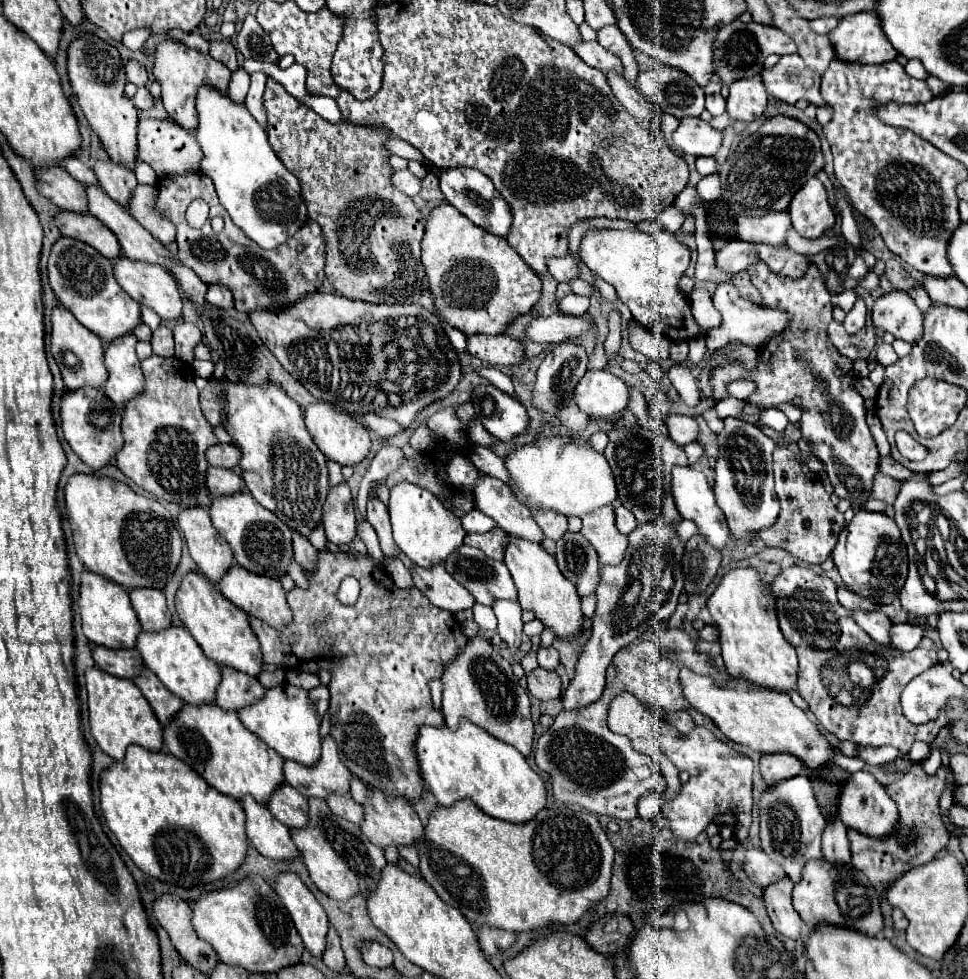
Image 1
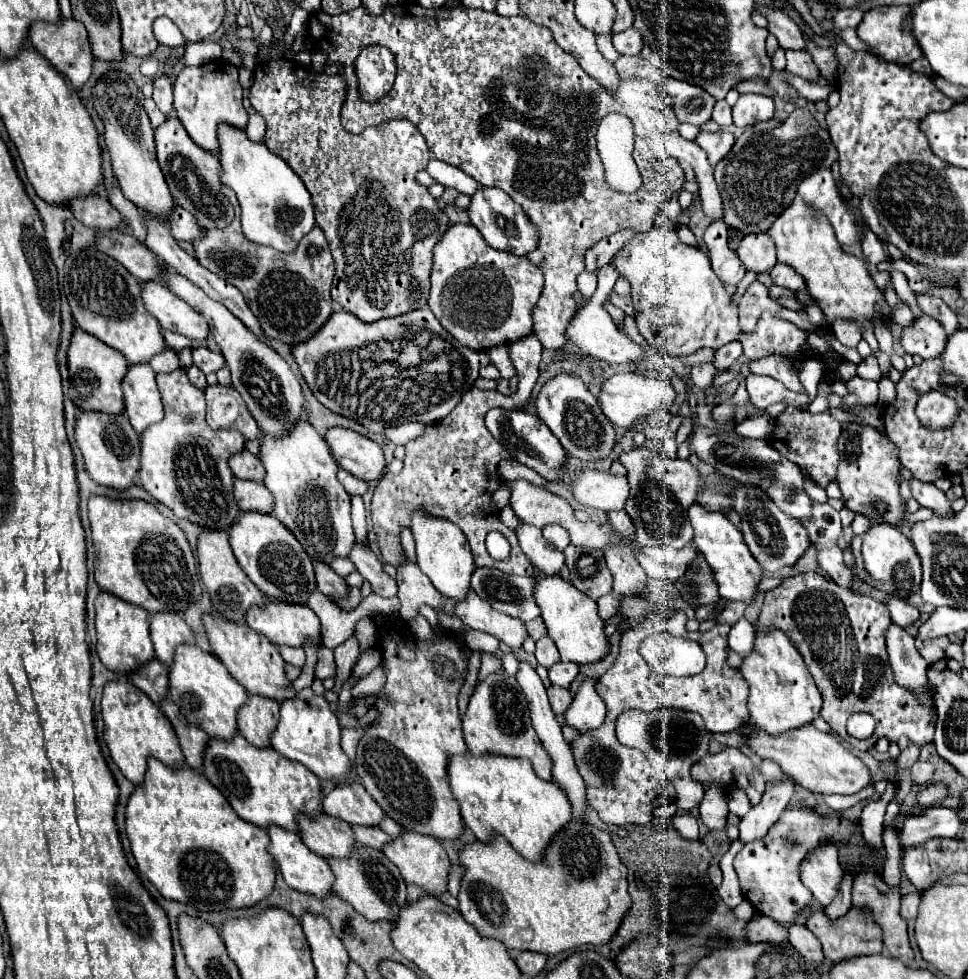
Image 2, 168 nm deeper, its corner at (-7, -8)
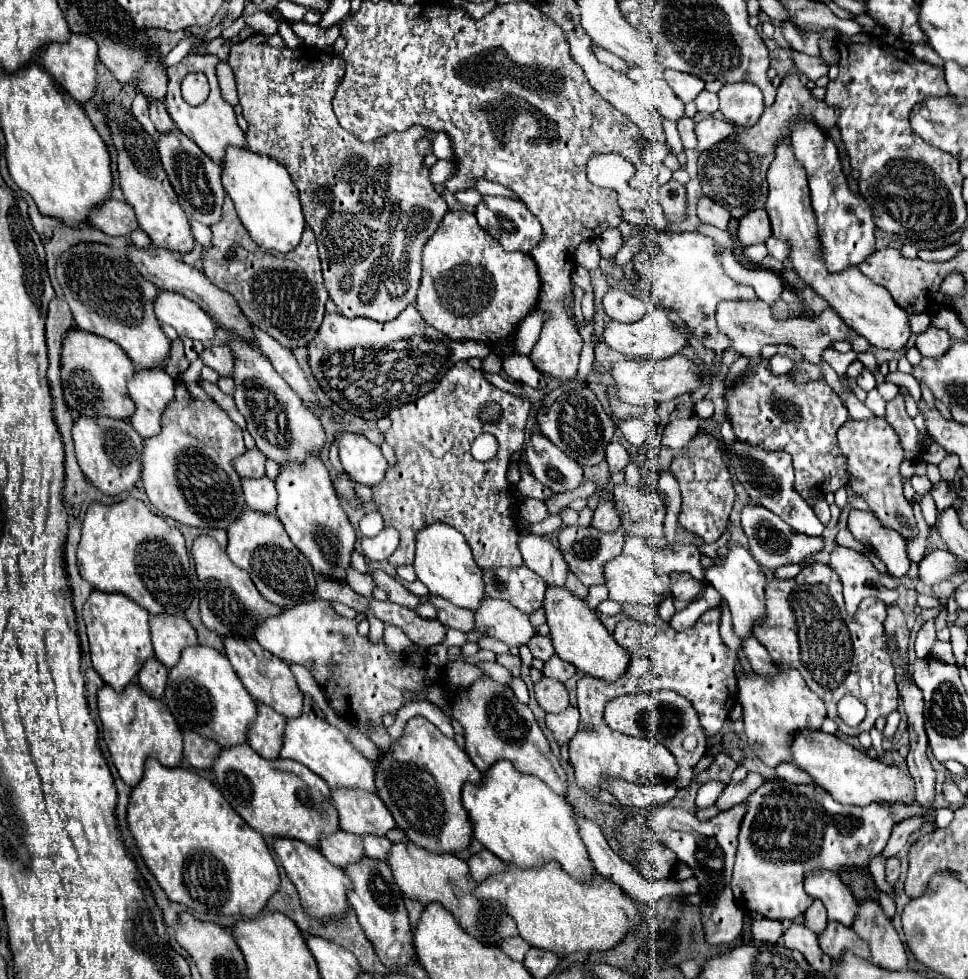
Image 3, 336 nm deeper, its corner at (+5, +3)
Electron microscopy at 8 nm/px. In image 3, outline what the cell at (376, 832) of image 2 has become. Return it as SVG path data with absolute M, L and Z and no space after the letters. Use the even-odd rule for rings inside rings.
M364 834L362 836L362 844L364 844L364 852L370 858L376 860L386 860L388 856L388 848L390 848L390 840L386 836L374 836L374 834Z

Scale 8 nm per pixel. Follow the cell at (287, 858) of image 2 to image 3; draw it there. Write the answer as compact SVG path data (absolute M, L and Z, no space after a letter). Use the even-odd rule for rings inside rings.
M274 838L272 846L274 846L274 852L276 852L278 860L282 862L288 878L296 886L306 914L318 918L320 922L328 922L332 916L342 914L346 910L346 906L348 906L346 890L350 888L350 884L348 884L348 878L344 876L342 868L330 864L316 848L312 848L300 840L294 840L294 838Z

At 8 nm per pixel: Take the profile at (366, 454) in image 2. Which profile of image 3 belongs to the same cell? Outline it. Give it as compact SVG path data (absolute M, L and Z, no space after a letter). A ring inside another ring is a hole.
M340 430L336 432L334 442L338 444L340 462L352 480L374 486L384 478L388 462L380 448L374 446L366 436L350 430Z

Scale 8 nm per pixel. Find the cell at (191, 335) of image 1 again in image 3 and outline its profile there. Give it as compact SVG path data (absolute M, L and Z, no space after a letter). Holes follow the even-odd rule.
M212 346L200 352L200 360L222 376L232 376L232 356L228 346Z

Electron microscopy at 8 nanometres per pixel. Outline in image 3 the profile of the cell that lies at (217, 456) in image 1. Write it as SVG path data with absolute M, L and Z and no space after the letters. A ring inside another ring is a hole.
M254 448L254 450L246 450L242 456L232 460L232 466L242 478L260 478L264 476L264 460L266 456L260 454L258 448Z

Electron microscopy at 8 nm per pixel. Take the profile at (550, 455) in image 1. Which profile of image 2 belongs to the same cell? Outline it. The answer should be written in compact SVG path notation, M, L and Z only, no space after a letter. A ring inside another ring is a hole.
M584 469L580 477L574 481L572 491L574 497L586 507L614 511L614 509L624 509L630 487L626 477Z

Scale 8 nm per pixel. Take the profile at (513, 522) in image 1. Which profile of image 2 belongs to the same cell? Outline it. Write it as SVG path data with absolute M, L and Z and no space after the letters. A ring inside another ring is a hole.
M522 523L516 531L520 547L530 563L544 575L558 575L564 567L564 553L558 551L550 541L542 537L542 529L536 529L528 523Z

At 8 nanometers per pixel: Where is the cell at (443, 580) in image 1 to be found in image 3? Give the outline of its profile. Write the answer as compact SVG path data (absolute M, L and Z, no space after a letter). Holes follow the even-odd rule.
M484 598L474 610L474 632L498 638L508 646L522 646L536 634L526 614L506 600Z

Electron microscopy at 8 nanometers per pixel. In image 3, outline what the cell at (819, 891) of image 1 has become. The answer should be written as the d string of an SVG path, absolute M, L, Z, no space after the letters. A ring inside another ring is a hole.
M828 922L826 930L818 934L820 948L834 960L840 960L844 952L852 952L860 958L870 960L870 948L868 942L864 942L852 928L840 924L840 922Z

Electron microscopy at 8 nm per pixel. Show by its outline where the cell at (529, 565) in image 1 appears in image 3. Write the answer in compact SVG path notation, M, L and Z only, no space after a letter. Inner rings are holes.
M546 586L544 610L546 610L546 624L550 628L550 640L560 658L572 662L584 674L608 682L618 680L624 674L624 668L628 666L628 654L608 634L608 630L598 620L596 612L588 606L586 600L574 596L566 586Z

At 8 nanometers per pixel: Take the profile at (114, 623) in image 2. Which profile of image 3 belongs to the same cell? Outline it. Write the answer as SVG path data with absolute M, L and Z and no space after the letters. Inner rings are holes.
M94 590L84 604L84 622L90 638L92 666L116 692L122 692L122 688L136 678L142 664L154 656L148 618L150 614L124 594L106 594Z

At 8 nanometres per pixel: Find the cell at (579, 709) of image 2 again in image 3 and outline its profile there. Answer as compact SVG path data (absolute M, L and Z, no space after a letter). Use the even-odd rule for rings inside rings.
M570 704L564 712L546 714L546 724L552 730L552 734L556 736L558 744L570 742L570 738L578 730L578 722L580 722L580 712L578 712L578 706L574 706L574 704Z

